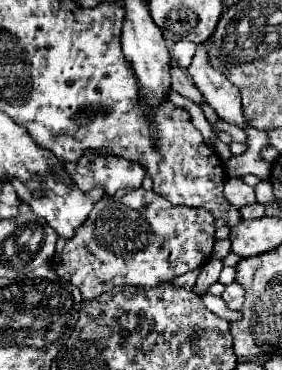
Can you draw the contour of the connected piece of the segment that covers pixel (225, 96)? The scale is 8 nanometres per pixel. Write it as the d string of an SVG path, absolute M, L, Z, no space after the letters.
M208 41L200 43L192 63L188 67L190 79L194 81L194 85L202 91L202 95L206 97L208 105L216 111L216 115L240 129L250 127L250 119L246 119L244 111L242 111L242 103L240 103L240 91L214 67L210 67L208 61Z

